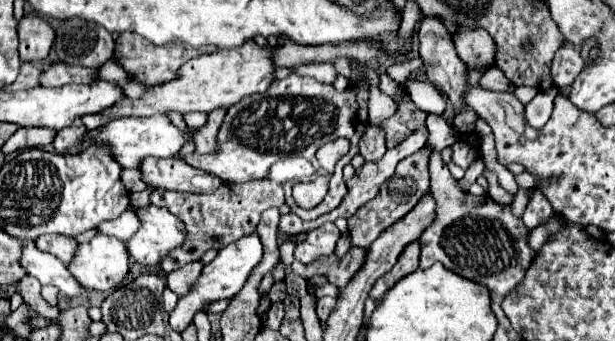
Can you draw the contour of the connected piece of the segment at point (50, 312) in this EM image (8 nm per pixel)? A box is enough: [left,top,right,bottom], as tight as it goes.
[16,275,60,321]

